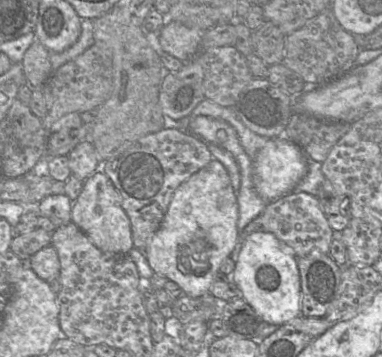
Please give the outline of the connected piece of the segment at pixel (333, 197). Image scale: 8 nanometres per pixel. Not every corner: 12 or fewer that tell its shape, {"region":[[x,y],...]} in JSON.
{"region":[[326,178],[317,198],[332,230],[353,218],[349,200]]}

